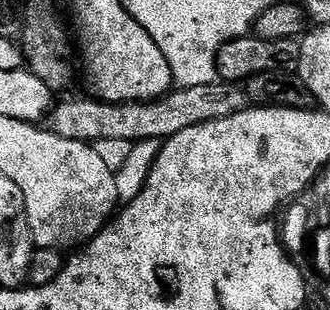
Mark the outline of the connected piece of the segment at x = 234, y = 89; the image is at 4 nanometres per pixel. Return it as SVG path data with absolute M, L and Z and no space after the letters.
M216 81L209 85L193 85L192 87L175 87L159 99L152 99L150 103L102 103L100 99L86 97L87 99L67 99L64 103L56 102L50 112L50 130L61 137L94 144L97 141L129 141L132 145L146 139L166 141L172 139L181 129L193 129L193 125L205 125L209 121L217 121L229 117L233 113L247 110L249 100L246 90L238 83L225 83Z

